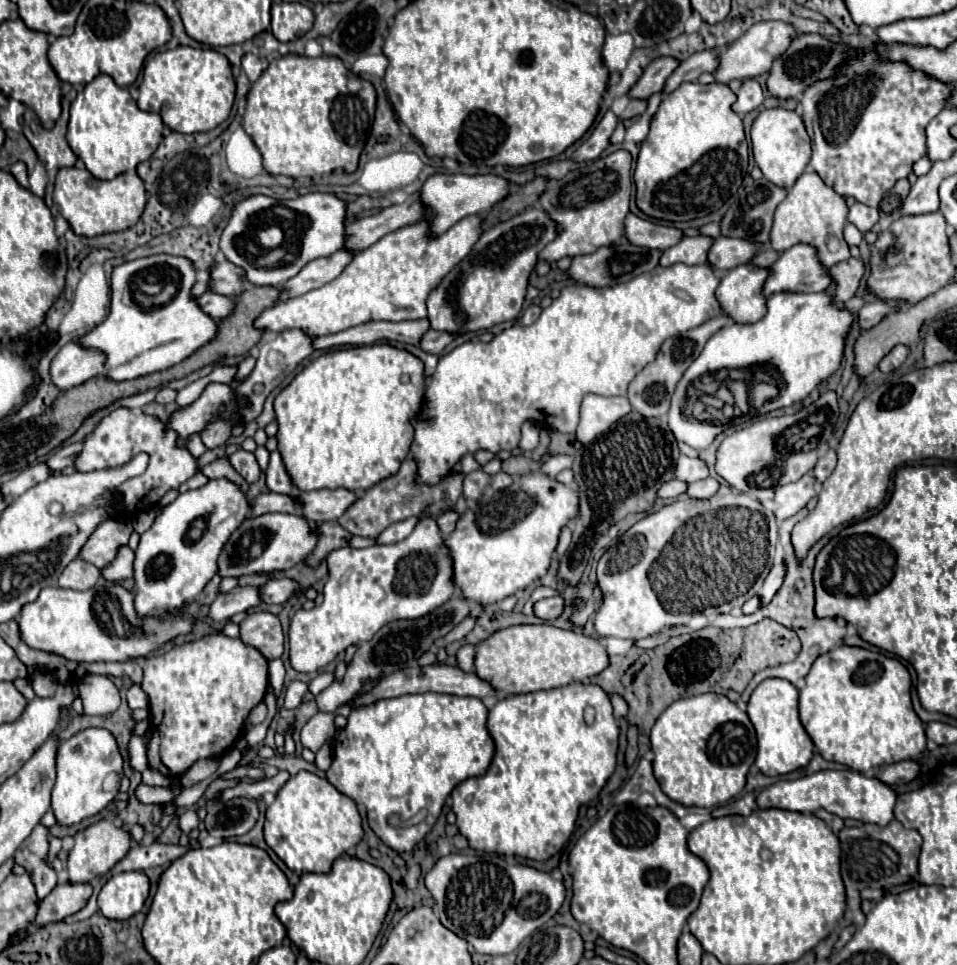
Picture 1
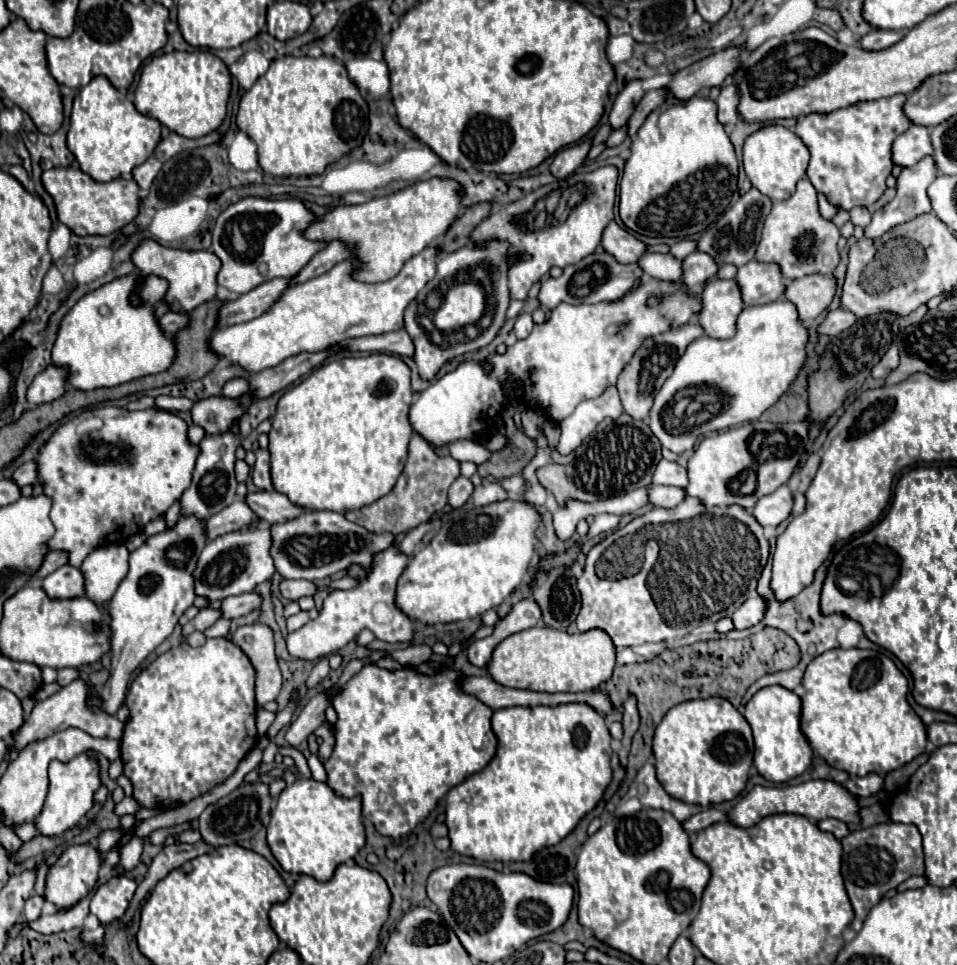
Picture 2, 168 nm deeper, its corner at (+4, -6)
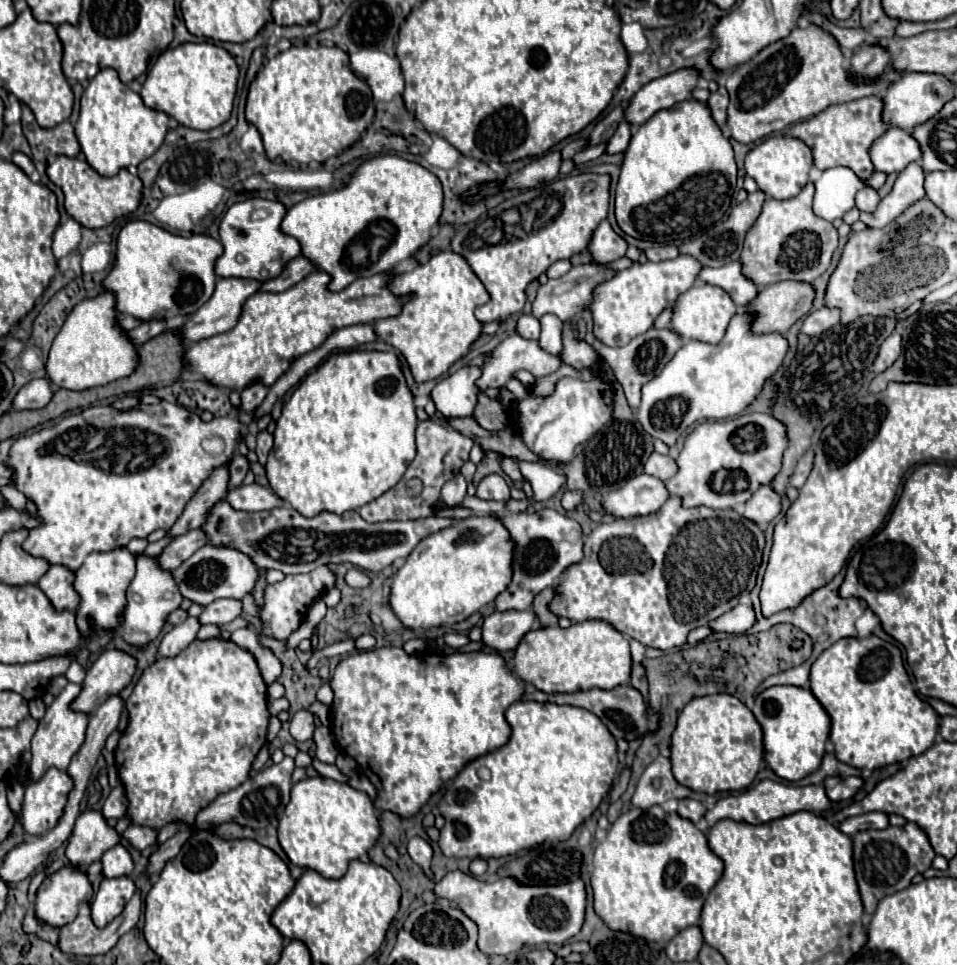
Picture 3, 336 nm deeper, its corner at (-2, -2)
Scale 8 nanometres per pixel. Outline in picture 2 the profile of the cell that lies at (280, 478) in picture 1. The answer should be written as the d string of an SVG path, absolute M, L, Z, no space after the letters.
M256 448L256 464L252 468L252 480L258 490L272 490L272 480L270 480L270 452L264 448Z

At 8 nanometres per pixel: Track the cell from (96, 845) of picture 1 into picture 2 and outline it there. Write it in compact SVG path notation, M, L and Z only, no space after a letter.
M92 844L70 846L58 862L50 866L44 898L60 910L70 910L94 888L100 864L102 856Z

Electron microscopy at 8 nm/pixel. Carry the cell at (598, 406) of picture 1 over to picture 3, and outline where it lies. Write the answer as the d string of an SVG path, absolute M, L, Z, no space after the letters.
M594 376L592 380L562 378L558 380L556 390L550 398L534 398L532 394L528 394L526 400L518 402L516 414L520 416L516 430L530 446L530 450L542 456L550 466L556 466L558 462L572 460L574 446L592 438L598 432L598 428L602 428L610 420L612 410L612 386L600 376Z

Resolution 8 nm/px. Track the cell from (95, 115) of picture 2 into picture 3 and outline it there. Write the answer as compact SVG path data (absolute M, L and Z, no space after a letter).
M112 68L100 70L82 94L82 114L76 122L76 136L88 164L100 176L116 176L118 170L138 166L150 158L164 142L168 132L168 114L144 106L140 94L120 82Z

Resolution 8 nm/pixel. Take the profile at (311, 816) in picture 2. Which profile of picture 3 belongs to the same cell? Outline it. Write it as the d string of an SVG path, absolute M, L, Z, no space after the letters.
M322 776L304 778L292 786L290 802L278 824L278 840L290 862L300 868L316 870L324 878L340 878L346 872L350 860L368 860L368 850L374 846L378 834L380 834L380 826L370 796L366 792L358 792L350 788L348 784Z

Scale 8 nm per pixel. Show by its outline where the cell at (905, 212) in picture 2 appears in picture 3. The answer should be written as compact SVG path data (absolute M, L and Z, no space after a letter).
M912 162L908 164L900 174L898 180L892 188L892 192L880 200L876 212L868 214L862 212L860 220L870 226L870 228L884 228L890 222L894 222L908 206L912 206L914 202L922 200L926 196L924 192L924 178L926 172L922 170L920 162Z

